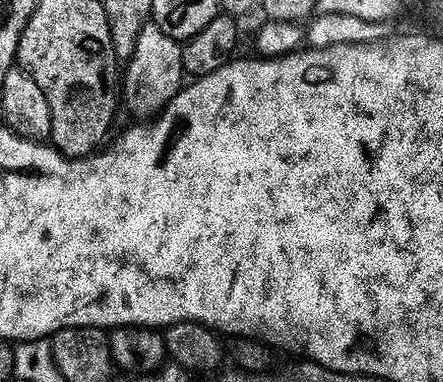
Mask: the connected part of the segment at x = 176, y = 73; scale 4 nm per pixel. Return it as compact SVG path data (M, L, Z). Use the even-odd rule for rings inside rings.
M152 20L145 23L136 41L135 56L129 59L125 74L125 102L137 116L147 120L158 115L166 104L172 103L181 93L185 79L183 69L184 45L166 35ZM181 90L181 91L180 91Z

